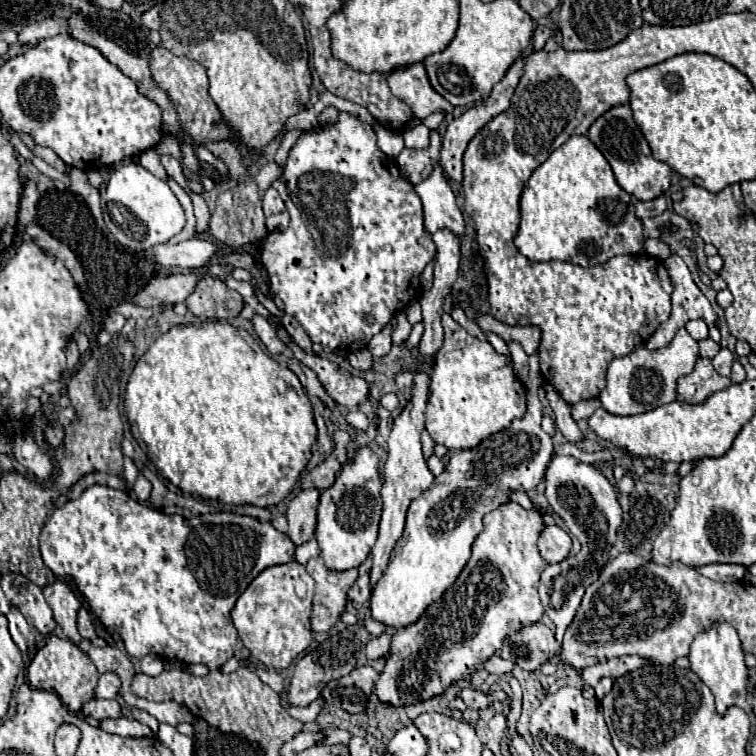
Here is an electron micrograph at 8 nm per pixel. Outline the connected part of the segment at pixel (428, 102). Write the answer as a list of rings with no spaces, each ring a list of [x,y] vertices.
[[[415,63],[407,69],[397,69],[395,73],[389,73],[387,83],[391,93],[401,99],[419,119],[429,117],[435,111],[453,111],[453,105],[431,87],[423,63]]]

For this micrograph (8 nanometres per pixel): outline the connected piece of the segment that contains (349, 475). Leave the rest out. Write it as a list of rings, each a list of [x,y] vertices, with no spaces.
[[[361,447],[357,455],[343,465],[333,487],[321,493],[315,537],[319,543],[319,555],[329,569],[347,571],[359,567],[371,553],[371,547],[377,541],[377,525],[381,517],[381,485],[383,479],[377,469],[377,455],[369,447]]]

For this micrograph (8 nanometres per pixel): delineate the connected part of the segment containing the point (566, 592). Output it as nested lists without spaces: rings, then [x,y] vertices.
[[[555,455],[549,463],[545,479],[547,479],[545,495],[553,513],[557,513],[565,521],[571,521],[565,525],[581,541],[581,551],[573,559],[567,559],[569,565],[547,565],[545,571],[541,573],[541,583],[539,583],[541,603],[549,619],[555,623],[555,637],[559,637],[561,641],[567,625],[575,617],[575,611],[579,607],[579,601],[587,585],[597,581],[603,565],[607,563],[609,549],[615,543],[615,533],[621,527],[623,519],[621,519],[621,505],[617,501],[613,485],[605,479],[605,475],[597,467],[585,465],[575,457]]]

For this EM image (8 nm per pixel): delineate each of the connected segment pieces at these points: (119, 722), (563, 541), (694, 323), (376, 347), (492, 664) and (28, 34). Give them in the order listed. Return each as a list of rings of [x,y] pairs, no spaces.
[[[127,717],[103,719],[103,721],[99,721],[99,727],[107,733],[121,735],[121,737],[151,737],[153,735],[153,731],[147,725],[143,725],[135,719],[127,719]]]
[[[547,525],[539,535],[539,551],[547,563],[561,563],[569,557],[571,537],[559,525]]]
[[[701,319],[691,320],[685,327],[687,327],[689,335],[691,335],[695,341],[701,341],[701,339],[707,339],[707,337],[709,337],[709,327],[707,327],[705,321],[701,321]]]
[[[391,321],[387,327],[383,327],[371,341],[369,341],[369,351],[373,357],[383,357],[391,349],[391,333],[395,331],[395,323]]]
[[[493,655],[491,659],[485,661],[485,669],[489,673],[495,673],[495,675],[505,675],[505,673],[513,671],[513,663],[507,659],[501,659],[499,655]]]
[[[63,17],[43,19],[43,21],[37,21],[37,23],[29,25],[27,29],[23,29],[19,33],[19,43],[21,45],[33,45],[35,41],[55,37],[55,35],[65,33],[65,31],[67,31],[67,19],[63,19]]]

